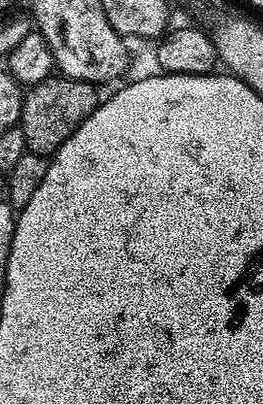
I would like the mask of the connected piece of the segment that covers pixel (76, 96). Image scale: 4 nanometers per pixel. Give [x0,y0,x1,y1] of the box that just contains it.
[19,74,98,157]

